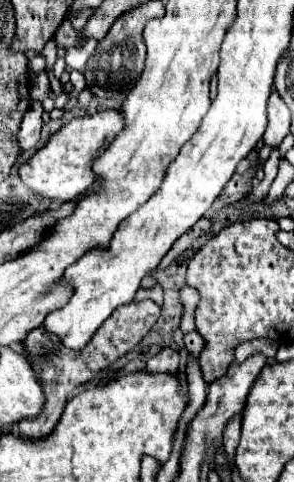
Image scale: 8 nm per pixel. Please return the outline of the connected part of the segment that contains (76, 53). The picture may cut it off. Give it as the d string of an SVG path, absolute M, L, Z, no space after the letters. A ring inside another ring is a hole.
M89 39L83 49L67 49L67 55L65 55L65 61L71 69L77 69L77 71L83 71L85 69L85 63L89 59L89 55L93 53L93 49L97 46L97 41L95 39Z

